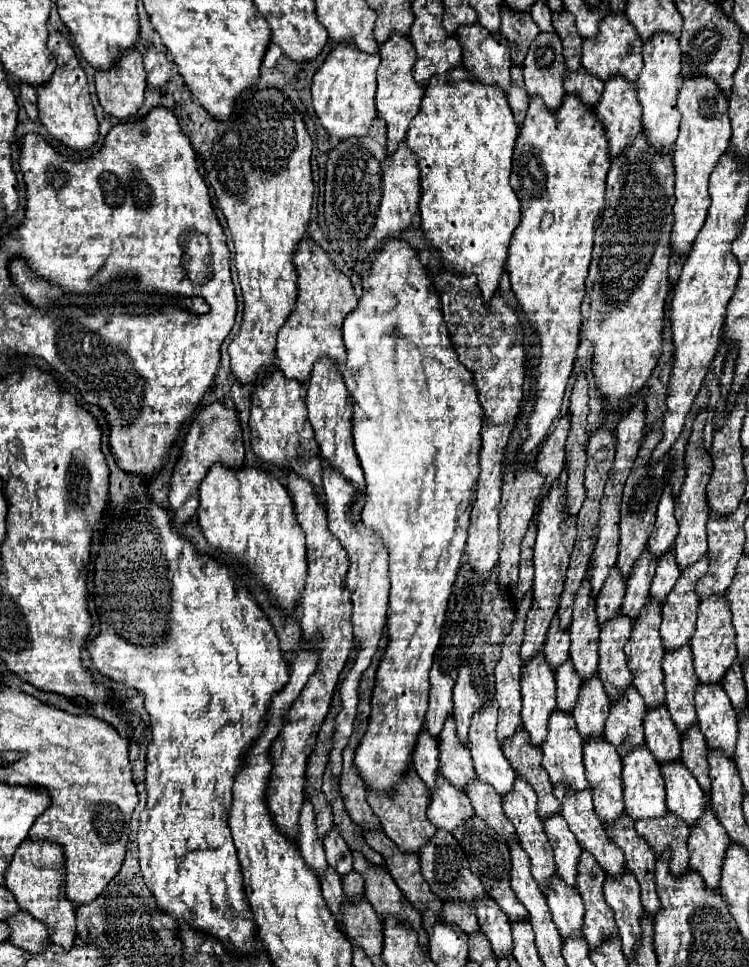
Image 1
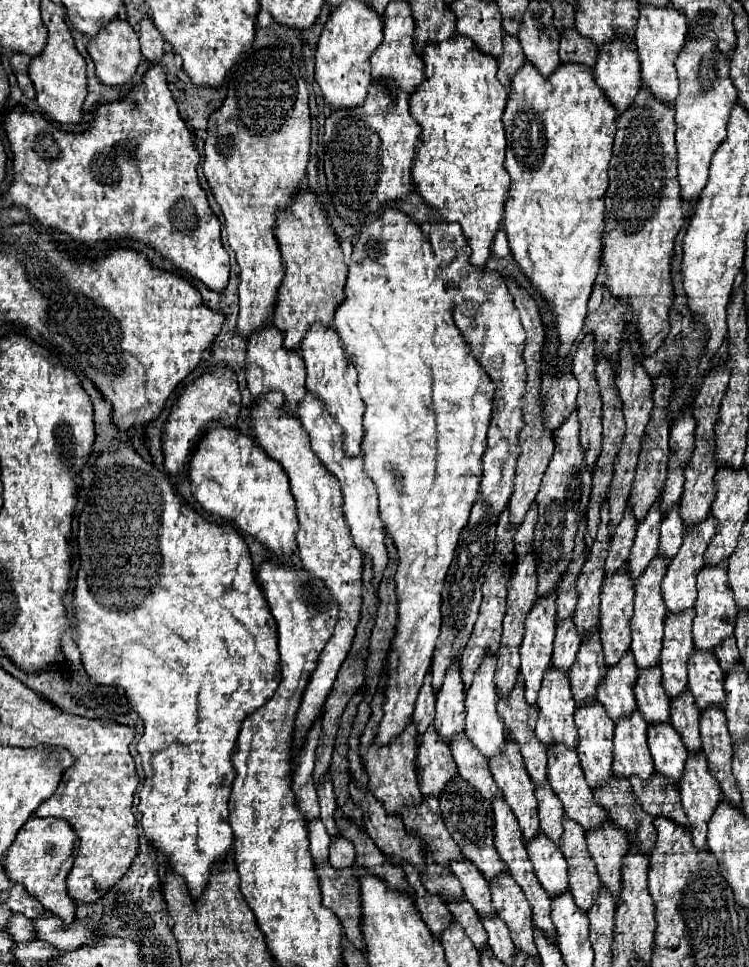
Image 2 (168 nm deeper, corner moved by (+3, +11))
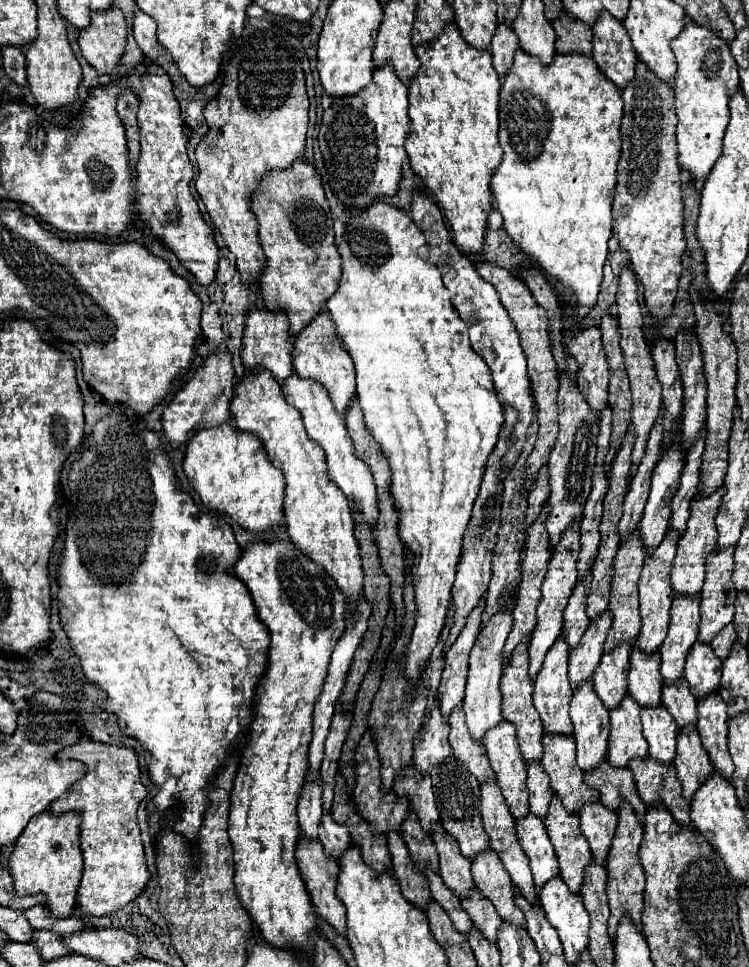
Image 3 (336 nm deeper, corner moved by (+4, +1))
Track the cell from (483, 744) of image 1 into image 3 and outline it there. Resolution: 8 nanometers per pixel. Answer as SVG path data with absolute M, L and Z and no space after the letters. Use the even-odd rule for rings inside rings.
M511 607L507 611L497 613L487 625L485 629L479 633L479 639L471 651L471 661L469 661L469 675L467 675L467 691L465 691L465 701L463 701L463 709L465 709L465 723L467 729L473 737L475 743L483 741L483 735L497 727L497 723L503 719L501 717L501 693L499 693L499 681L503 675L503 657L501 657L501 649L505 645L505 639L511 631Z

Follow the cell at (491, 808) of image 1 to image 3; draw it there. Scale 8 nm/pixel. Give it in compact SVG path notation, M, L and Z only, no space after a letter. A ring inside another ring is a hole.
M461 707L457 711L453 711L453 715L449 717L449 725L451 725L449 745L451 745L453 755L457 757L457 761L463 763L465 769L479 783L487 783L487 781L495 779L493 769L489 767L489 759L485 755L483 743L473 743L469 731L465 727L465 713L461 711Z

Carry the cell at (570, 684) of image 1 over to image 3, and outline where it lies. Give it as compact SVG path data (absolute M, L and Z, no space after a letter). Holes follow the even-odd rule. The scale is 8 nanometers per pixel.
M587 575L583 581L579 581L573 589L573 595L569 597L569 603L565 607L563 613L563 639L569 645L569 649L575 649L577 643L581 641L585 629L589 627L589 617L585 615L585 601L587 601L587 593L589 593L589 579L591 575Z

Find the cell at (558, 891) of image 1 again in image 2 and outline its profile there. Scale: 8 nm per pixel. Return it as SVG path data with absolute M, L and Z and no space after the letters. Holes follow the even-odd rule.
M540 831L538 837L526 843L526 851L530 861L534 863L536 877L546 893L550 897L564 893L568 889L568 869L560 849Z

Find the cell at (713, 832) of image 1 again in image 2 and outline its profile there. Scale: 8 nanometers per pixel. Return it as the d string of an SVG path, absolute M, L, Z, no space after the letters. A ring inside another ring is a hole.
M702 749L698 753L688 753L686 769L678 787L682 795L682 807L690 821L692 841L696 847L704 849L708 821L718 805L718 799L722 797L722 791L716 777L708 769L708 761Z

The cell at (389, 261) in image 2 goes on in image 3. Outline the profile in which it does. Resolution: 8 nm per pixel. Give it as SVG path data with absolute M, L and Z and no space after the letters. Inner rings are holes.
M383 201L375 203L347 225L339 253L343 259L341 285L325 307L335 323L341 347L347 349L355 363L357 399L369 433L389 461L389 493L399 513L399 537L407 553L413 555L411 579L417 619L405 655L405 677L409 687L415 689L445 625L463 533L485 473L485 461L503 425L503 407L499 405L487 363L463 339L465 323L451 307L451 293L443 285L439 263L431 255L421 229L407 213Z

